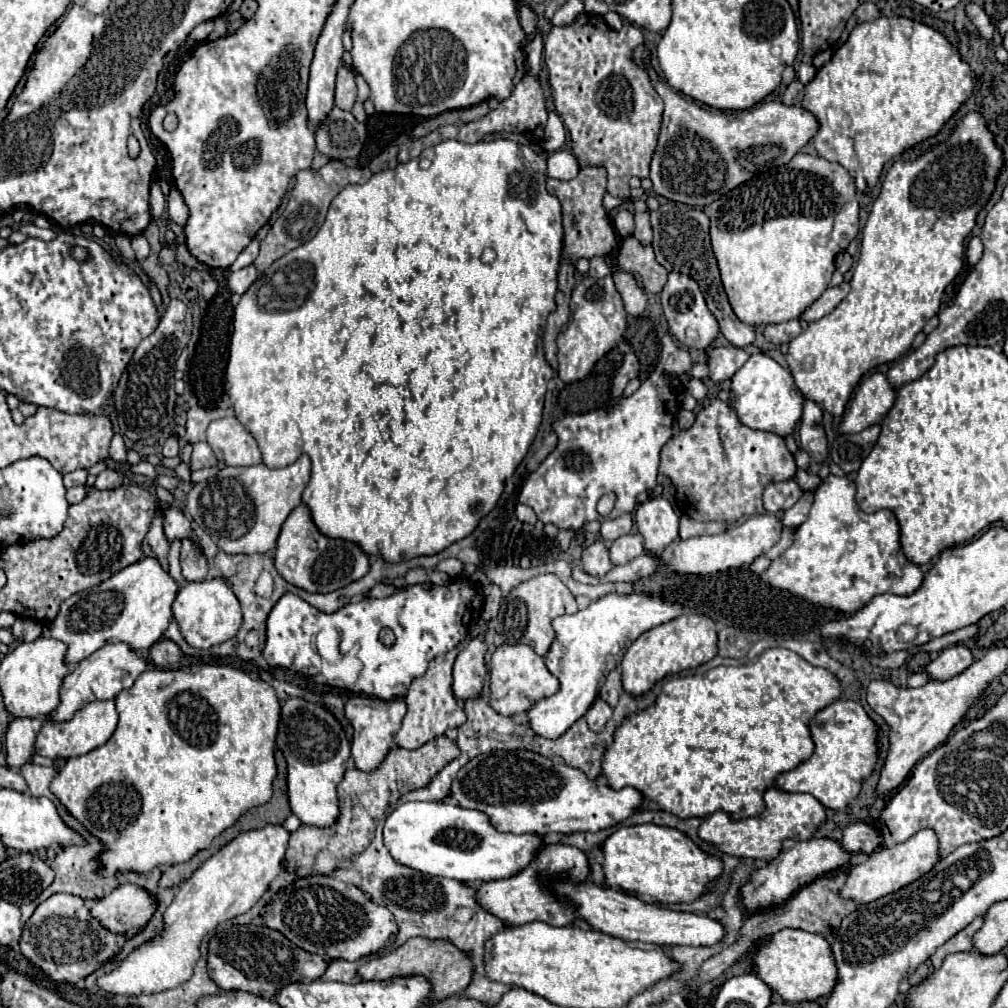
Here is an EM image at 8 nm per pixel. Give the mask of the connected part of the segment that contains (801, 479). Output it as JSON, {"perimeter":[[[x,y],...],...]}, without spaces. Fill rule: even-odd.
{"perimeter":[[[800,469],[796,473],[795,480],[805,491],[816,490],[816,488],[822,482],[822,480],[817,475]]]}

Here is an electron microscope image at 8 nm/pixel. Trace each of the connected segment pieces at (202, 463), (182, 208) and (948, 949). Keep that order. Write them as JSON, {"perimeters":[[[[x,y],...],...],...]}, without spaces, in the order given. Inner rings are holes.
{"perimeters":[[[[196,442],[194,452],[192,452],[192,460],[190,460],[190,470],[210,468],[210,466],[216,466],[216,464],[218,464],[218,460],[216,460],[212,448],[208,446],[208,442]]],[[[172,188],[168,194],[168,214],[178,226],[184,226],[188,220],[188,206],[184,204],[182,194],[176,188]]],[[[976,918],[972,924],[968,924],[964,930],[960,930],[954,938],[950,938],[946,944],[942,944],[936,950],[936,954],[930,958],[932,966],[938,970],[942,966],[942,960],[952,952],[970,952],[970,950],[974,950],[972,936],[982,928],[982,924],[984,924],[984,918]]]]}

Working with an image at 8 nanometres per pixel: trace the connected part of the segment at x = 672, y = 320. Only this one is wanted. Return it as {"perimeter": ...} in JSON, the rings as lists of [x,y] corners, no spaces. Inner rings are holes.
{"perimeter":[[[674,272],[668,276],[668,282],[662,290],[662,308],[668,320],[668,328],[680,344],[694,350],[708,350],[712,346],[718,336],[718,324],[712,312],[708,310],[698,284],[690,276],[680,276]]]}

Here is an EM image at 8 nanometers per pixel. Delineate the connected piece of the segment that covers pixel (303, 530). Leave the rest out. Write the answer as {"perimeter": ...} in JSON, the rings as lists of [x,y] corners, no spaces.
{"perimeter":[[[300,504],[288,514],[286,522],[282,524],[274,552],[274,566],[288,584],[306,592],[328,594],[348,586],[354,580],[360,580],[368,572],[368,556],[352,542],[332,540],[320,534],[310,518],[308,508]]]}

